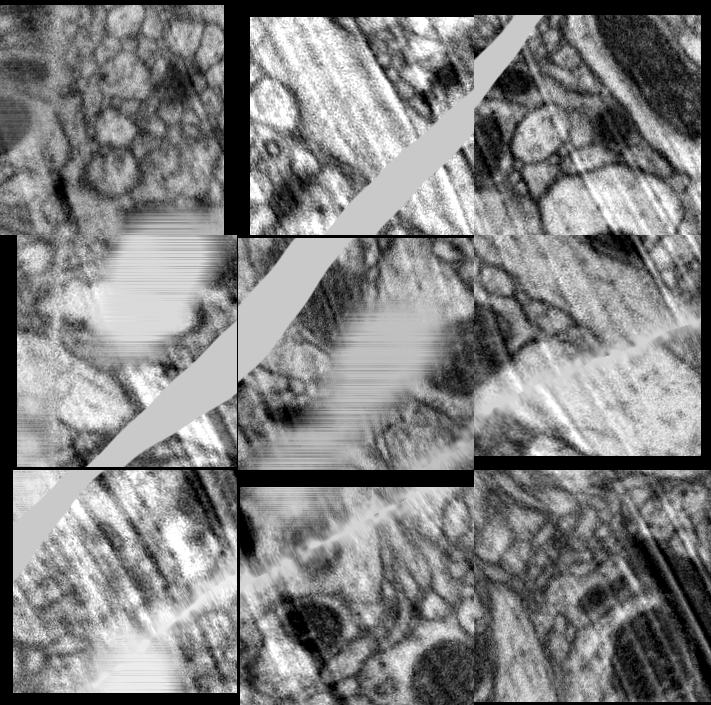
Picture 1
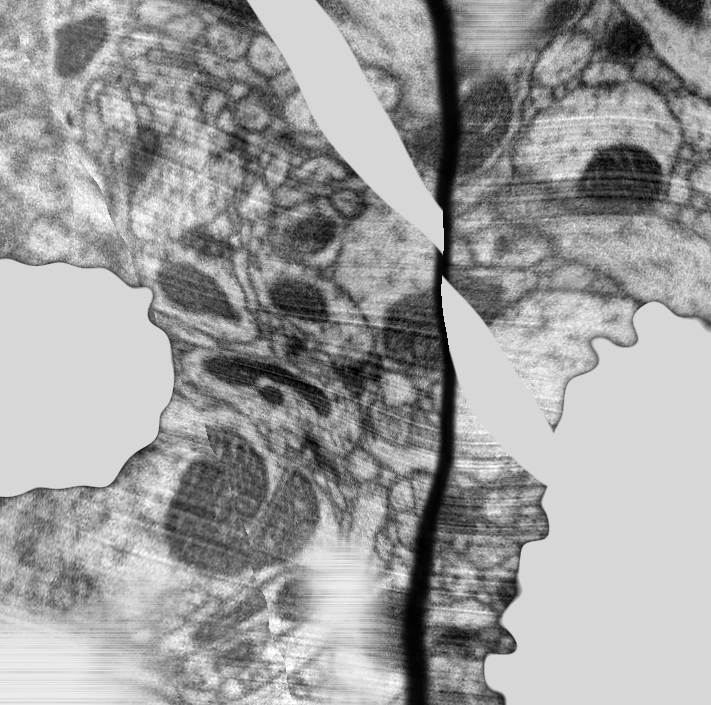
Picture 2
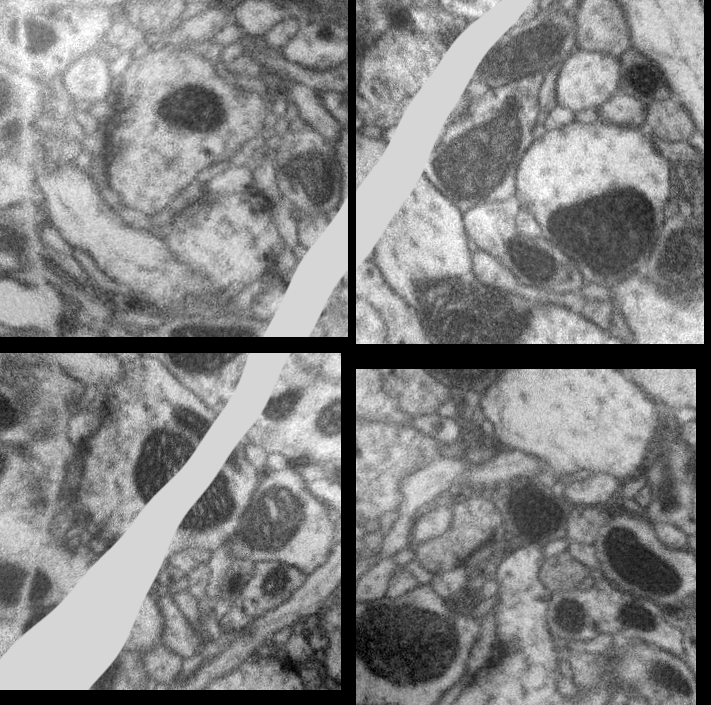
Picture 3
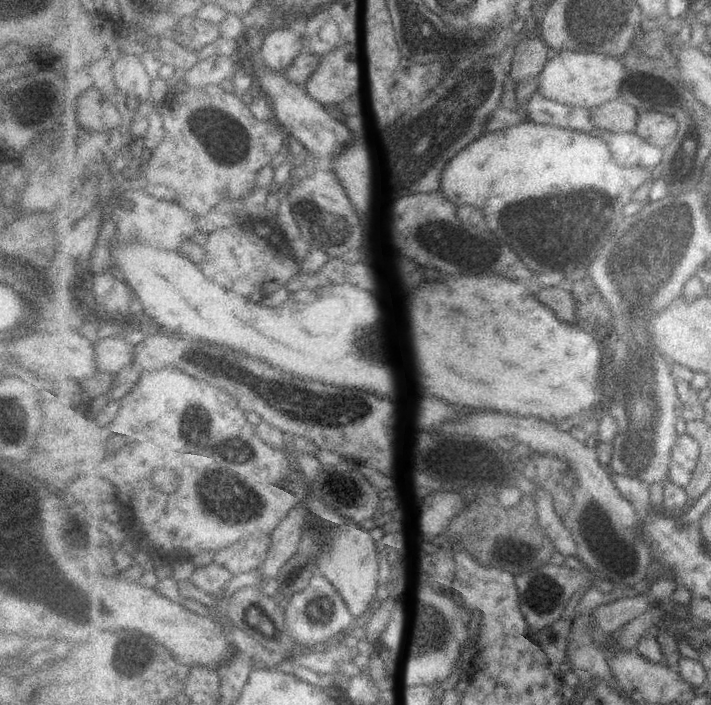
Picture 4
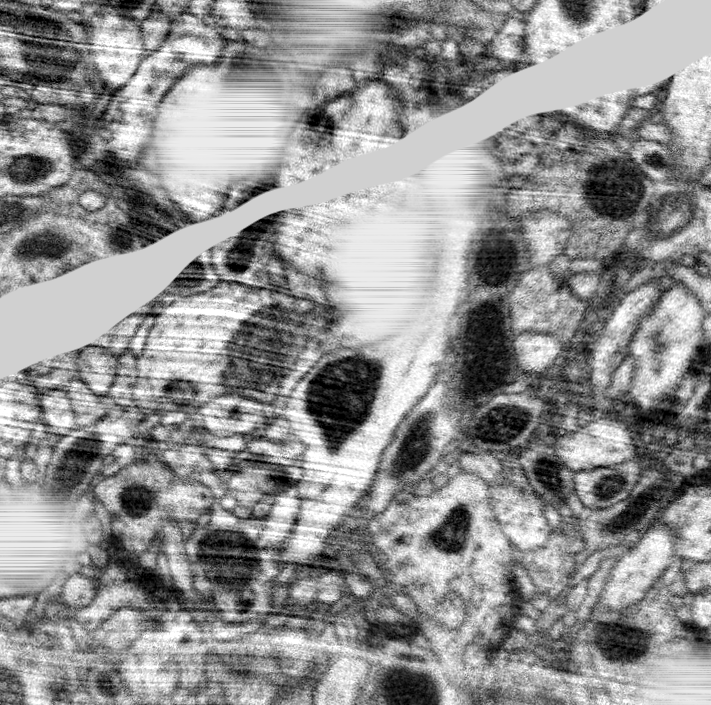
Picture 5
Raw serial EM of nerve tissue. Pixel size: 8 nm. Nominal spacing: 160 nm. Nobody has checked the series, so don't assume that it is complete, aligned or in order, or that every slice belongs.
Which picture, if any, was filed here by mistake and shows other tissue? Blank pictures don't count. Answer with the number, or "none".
none

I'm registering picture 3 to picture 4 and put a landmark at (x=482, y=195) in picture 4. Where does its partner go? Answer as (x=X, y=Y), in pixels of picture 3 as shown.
(x=537, y=205)

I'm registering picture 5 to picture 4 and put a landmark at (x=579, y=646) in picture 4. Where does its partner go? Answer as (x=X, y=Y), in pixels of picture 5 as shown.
(x=710, y=145)

